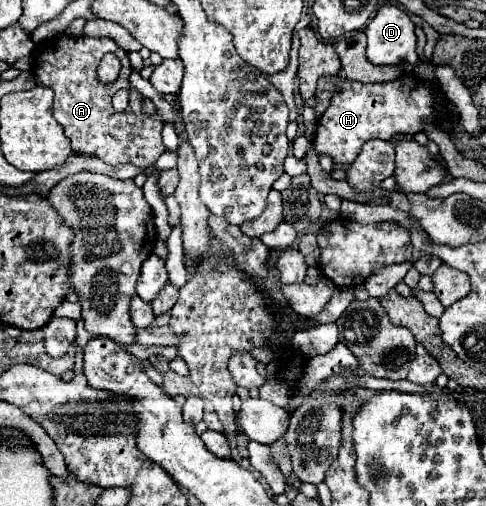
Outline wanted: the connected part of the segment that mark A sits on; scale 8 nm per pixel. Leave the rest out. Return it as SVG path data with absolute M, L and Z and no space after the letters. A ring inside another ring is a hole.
M58 34L52 40L46 40L40 46L36 46L36 50L32 52L32 60L34 60L32 74L34 74L36 84L50 86L56 94L54 96L54 118L64 126L64 132L70 138L74 152L98 156L110 166L130 162L138 168L152 166L166 152L162 144L164 122L160 118L150 118L142 112L140 102L144 96L140 92L134 90L130 94L130 102L124 112L112 110L112 104L110 104L112 96L122 88L130 88L128 76L132 72L126 52L120 46L116 46L114 40ZM108 52L116 54L122 62L122 70L116 80L116 86L120 88L104 88L96 78L98 62Z

